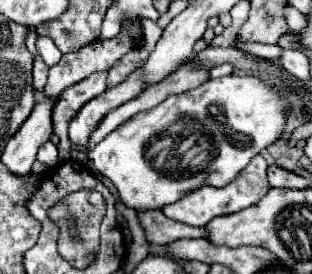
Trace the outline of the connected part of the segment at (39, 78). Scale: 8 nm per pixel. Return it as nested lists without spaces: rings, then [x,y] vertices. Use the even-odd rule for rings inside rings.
[[[34,56],[34,88],[44,90],[46,80],[48,80],[48,66],[40,56]]]

